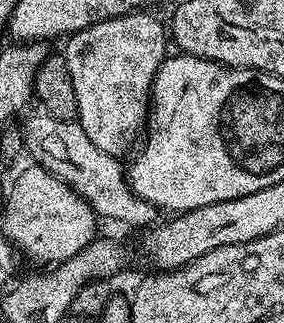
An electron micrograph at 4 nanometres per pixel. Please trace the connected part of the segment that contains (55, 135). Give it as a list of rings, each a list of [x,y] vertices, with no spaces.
[[[39,111],[22,123],[22,140],[25,150],[35,164],[50,171],[66,183],[80,198],[86,200],[94,214],[134,227],[149,228],[155,222],[156,208],[137,195],[128,182],[128,171],[123,160],[117,155],[104,153],[92,145],[88,133],[84,132],[77,120],[58,119],[45,111]]]

